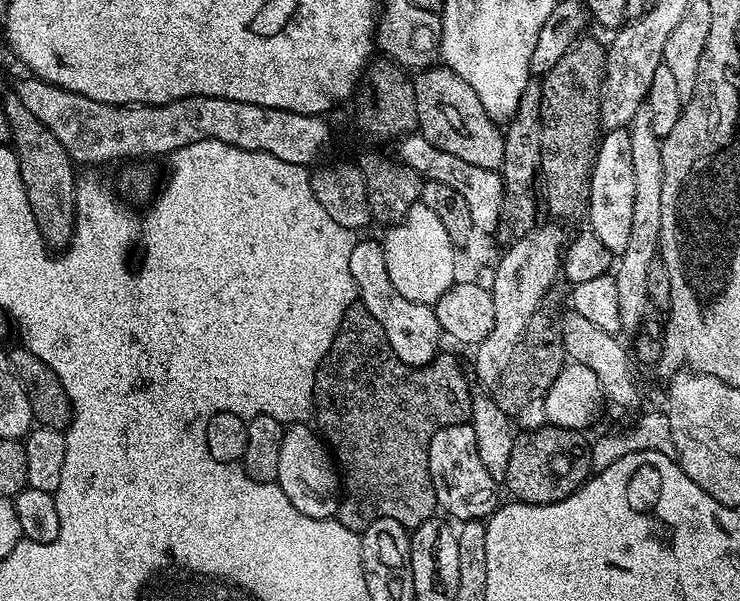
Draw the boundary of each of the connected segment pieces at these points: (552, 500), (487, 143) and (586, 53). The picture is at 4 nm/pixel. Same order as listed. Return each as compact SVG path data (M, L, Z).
M553 426L536 428L532 432L521 431L516 436L514 450L510 450L510 466L506 466L503 487L508 487L517 501L526 504L557 504L564 500L590 475L589 469L582 466L588 459L590 447L584 437L583 431Z
M433 66L417 71L412 81L418 110L419 135L425 136L438 150L455 154L470 166L499 169L504 162L504 134L478 102L478 94L454 70Z
M581 38L573 44L549 72L543 73L540 101L540 162L538 196L557 221L576 220L588 211L588 187L592 163L596 161L600 124L600 87L604 81L603 43Z

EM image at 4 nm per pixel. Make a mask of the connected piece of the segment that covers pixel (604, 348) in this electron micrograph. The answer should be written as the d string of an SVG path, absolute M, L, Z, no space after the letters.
M571 310L565 312L565 316L560 320L560 332L558 332L558 339L564 347L565 357L571 363L586 366L597 375L598 386L603 392L605 401L613 400L624 408L634 407L640 400L640 388L636 385L635 374L632 373L634 362L630 357L629 349L627 347L624 349L616 341L617 337L613 333L594 326L586 318L582 318L582 314Z

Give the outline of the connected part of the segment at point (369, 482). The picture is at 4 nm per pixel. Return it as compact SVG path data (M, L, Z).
M359 302L351 304L346 310L346 314L342 314L342 322L334 334L334 342L330 346L328 353L324 355L323 362L320 363L320 368L314 378L314 390L310 393L310 404L314 412L316 408L317 425L315 424L315 427L318 429L324 444L330 449L331 455L342 473L342 495L339 497L338 523L346 526L349 532L360 534L363 533L370 522L374 522L378 518L390 518L409 530L416 528L422 522L433 519L437 515L438 505L436 502L436 491L432 485L430 470L428 469L430 438L434 438L434 434L438 434L438 430L442 430L446 426L458 426L459 424L469 423L472 419L473 395L473 389L468 389L468 380L464 377L464 372L460 369L459 362L447 350L441 351L428 364L410 366L406 362L402 362L394 354L394 350L382 330L382 326L378 326L378 318L374 318L374 314L370 314L370 310L366 310L364 304Z

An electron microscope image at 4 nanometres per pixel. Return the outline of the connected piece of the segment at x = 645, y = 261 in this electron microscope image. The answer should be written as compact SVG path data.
M647 111L637 112L628 128L630 134L630 159L634 165L634 212L630 214L630 238L626 250L618 253L614 264L614 275L618 286L618 314L621 329L636 330L644 319L644 311L649 311L646 294L646 275L650 262L657 259L662 234L662 143L654 134Z

